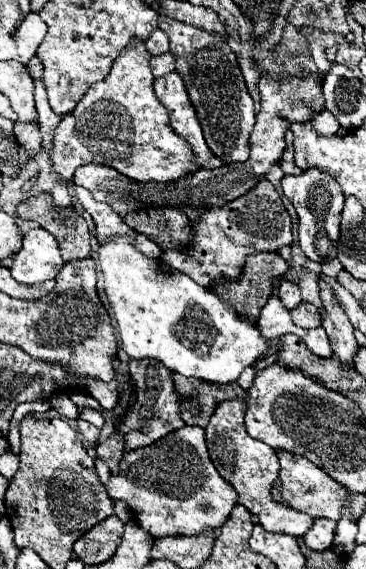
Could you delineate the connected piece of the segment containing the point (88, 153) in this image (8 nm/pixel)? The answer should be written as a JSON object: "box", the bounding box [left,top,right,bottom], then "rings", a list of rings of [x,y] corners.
{"box":[50,41,200,205],"rings":[[[132,41],[132,45],[116,57],[108,77],[96,85],[90,85],[76,109],[60,119],[50,151],[52,167],[62,177],[62,183],[56,183],[52,189],[56,205],[72,205],[70,193],[66,193],[66,183],[70,183],[74,171],[86,163],[114,167],[122,175],[140,183],[172,183],[200,169],[192,147],[174,133],[164,105],[154,95],[154,75],[148,61],[150,53],[146,43]]]}

